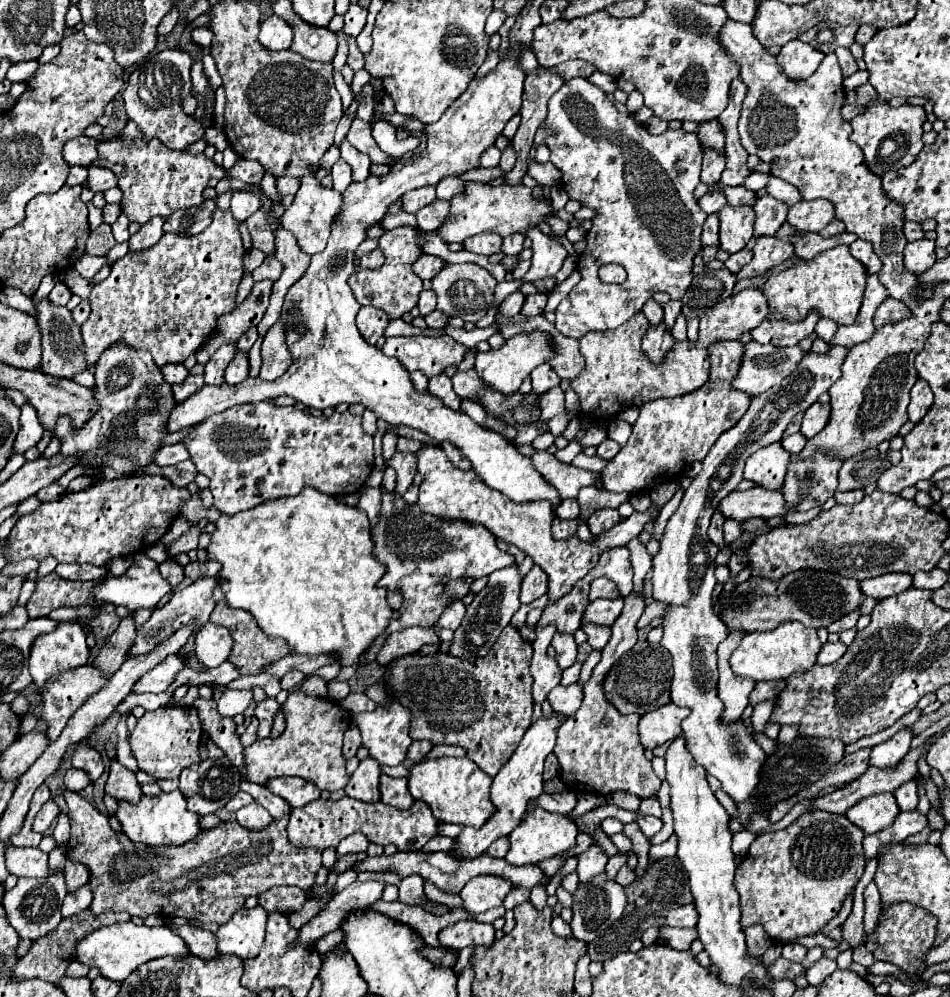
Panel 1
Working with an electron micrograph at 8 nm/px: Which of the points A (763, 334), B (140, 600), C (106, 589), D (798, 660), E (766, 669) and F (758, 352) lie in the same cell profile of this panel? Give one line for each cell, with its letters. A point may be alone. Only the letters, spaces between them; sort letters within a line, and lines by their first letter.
A
B C
D E
F

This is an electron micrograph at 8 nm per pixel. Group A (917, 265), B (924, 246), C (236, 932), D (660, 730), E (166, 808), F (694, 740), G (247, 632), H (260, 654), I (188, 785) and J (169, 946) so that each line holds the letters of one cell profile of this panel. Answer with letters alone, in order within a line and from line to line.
A B
C
D
E
F
G H
I
J

